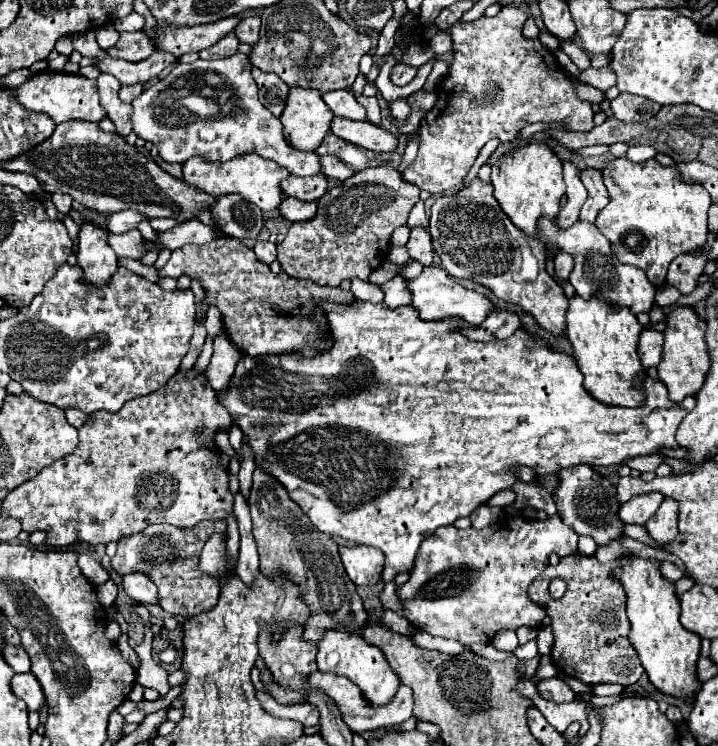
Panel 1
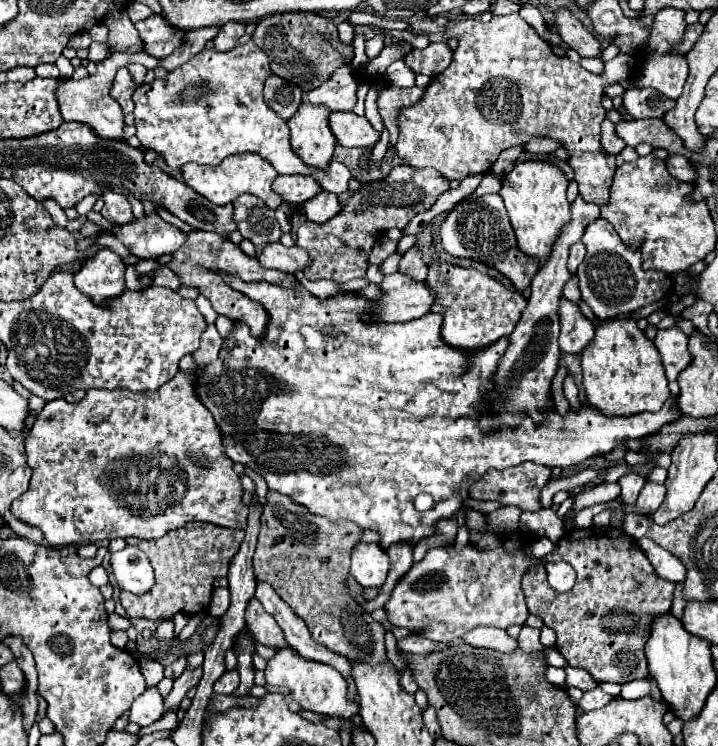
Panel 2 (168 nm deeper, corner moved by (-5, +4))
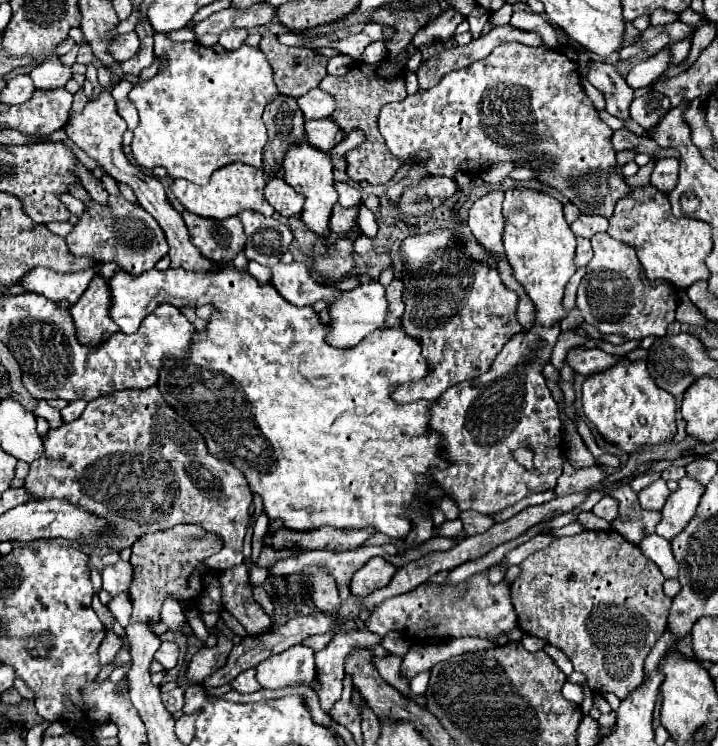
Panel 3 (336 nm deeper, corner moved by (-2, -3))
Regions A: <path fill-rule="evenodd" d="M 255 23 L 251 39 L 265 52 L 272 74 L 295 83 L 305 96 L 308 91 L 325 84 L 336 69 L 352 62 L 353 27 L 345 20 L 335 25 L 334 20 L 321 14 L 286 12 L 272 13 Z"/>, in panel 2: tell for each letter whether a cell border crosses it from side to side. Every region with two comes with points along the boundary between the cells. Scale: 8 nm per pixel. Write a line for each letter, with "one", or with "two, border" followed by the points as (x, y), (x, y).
A: two, border (337, 25), (338, 37), (348, 45), (351, 45)

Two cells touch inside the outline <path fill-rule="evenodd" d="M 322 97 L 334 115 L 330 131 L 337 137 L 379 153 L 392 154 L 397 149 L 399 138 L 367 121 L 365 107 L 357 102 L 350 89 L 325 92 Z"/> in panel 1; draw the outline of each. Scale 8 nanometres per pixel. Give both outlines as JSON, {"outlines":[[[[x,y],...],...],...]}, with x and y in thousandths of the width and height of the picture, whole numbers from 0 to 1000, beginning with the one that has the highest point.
{"outlines":[[[[487,119],[453,123],[448,130],[465,155],[494,162],[511,161],[508,143],[497,137],[496,127]]],[[[464,155],[460,176],[469,184],[500,197],[535,206],[546,206],[556,194],[556,185],[517,162],[494,162]]]]}

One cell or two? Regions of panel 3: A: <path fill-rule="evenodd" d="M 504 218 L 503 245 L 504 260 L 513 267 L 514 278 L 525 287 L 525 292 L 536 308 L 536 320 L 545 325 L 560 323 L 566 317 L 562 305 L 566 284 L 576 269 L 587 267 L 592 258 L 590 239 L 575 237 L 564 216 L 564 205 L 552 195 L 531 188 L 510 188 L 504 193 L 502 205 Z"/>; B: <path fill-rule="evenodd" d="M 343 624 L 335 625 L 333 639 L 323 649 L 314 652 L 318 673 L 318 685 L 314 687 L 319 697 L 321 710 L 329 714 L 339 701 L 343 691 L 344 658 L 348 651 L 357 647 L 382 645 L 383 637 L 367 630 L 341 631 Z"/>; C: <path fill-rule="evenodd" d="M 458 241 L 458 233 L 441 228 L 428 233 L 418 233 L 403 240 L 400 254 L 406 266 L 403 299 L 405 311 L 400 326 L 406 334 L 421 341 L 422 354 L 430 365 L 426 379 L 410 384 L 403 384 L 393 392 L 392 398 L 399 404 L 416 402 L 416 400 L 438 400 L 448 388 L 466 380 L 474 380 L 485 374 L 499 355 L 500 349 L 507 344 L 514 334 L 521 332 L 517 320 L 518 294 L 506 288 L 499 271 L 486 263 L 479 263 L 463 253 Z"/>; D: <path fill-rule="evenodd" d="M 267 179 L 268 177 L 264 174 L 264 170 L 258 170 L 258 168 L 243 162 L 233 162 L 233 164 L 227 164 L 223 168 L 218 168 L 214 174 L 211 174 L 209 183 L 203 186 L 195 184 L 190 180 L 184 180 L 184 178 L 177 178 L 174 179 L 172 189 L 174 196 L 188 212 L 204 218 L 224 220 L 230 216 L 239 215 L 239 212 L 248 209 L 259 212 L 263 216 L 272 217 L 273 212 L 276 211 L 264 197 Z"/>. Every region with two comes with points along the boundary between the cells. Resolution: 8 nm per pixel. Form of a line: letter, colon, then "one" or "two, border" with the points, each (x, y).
A: two, border (576, 237), (573, 255), (573, 262), (576, 268)
B: one
C: one
D: one

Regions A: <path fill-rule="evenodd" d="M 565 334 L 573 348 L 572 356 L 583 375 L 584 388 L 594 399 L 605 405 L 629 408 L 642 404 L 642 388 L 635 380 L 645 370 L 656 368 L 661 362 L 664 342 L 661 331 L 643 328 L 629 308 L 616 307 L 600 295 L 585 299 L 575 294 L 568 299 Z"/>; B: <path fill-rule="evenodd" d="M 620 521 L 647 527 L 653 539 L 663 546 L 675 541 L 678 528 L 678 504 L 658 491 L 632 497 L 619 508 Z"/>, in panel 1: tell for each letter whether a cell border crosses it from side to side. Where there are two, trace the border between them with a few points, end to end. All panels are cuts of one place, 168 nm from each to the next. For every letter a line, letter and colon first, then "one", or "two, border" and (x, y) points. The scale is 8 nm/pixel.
A: two, border (644, 328), (638, 336), (636, 354), (640, 363), (646, 369)
B: two, border (666, 498), (655, 512), (645, 525)

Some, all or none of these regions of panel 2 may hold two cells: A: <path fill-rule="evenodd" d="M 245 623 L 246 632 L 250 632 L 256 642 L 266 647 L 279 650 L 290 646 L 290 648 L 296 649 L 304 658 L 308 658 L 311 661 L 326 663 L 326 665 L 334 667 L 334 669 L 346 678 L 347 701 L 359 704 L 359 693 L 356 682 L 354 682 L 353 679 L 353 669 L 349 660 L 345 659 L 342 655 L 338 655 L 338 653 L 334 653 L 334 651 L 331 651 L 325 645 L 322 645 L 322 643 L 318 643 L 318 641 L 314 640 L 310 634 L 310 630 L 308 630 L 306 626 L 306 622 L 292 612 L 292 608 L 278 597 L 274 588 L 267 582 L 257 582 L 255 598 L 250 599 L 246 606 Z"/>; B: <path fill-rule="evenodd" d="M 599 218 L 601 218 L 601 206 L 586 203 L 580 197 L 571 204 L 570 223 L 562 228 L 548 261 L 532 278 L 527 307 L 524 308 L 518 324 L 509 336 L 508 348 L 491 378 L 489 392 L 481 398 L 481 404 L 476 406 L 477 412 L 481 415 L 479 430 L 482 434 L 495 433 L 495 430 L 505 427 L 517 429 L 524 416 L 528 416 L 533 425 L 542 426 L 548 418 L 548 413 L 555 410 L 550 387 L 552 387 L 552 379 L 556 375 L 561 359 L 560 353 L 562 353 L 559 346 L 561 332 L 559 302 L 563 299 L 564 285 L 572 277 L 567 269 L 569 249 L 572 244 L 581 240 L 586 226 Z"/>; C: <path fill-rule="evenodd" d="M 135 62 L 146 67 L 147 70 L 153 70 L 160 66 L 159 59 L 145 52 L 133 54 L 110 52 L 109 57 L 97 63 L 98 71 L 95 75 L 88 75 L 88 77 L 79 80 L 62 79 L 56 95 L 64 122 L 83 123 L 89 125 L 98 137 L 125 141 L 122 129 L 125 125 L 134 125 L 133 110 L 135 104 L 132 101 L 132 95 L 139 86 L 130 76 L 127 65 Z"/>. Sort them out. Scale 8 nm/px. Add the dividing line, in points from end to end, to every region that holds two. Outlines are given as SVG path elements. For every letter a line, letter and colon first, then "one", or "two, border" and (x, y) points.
A: two, border (255, 597), (277, 623), (288, 645)
B: one
C: two, border (126, 66), (124, 65), (115, 74), (109, 91), (109, 94), (121, 108), (125, 124)

